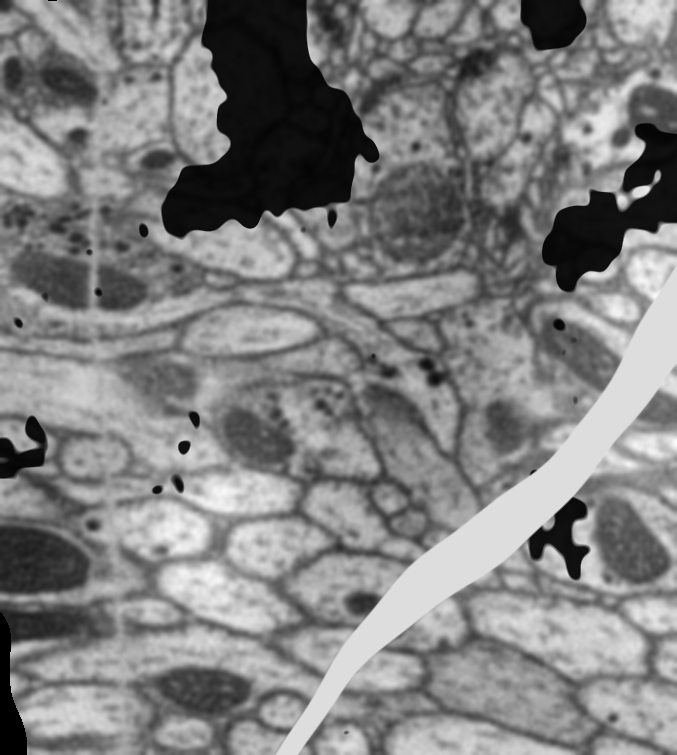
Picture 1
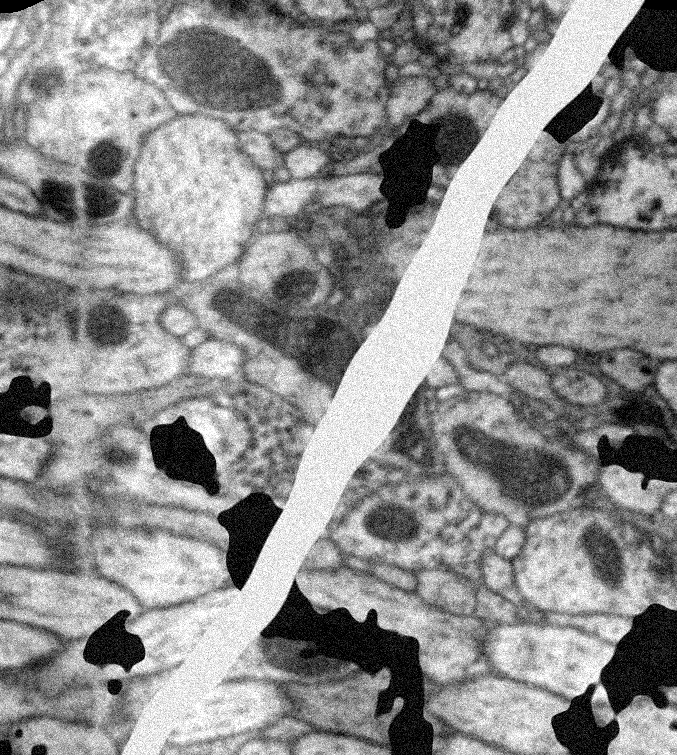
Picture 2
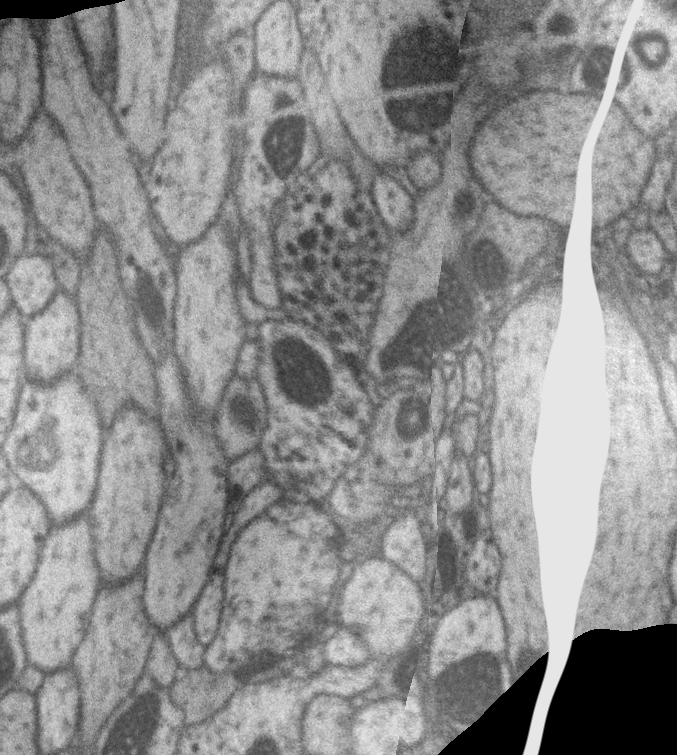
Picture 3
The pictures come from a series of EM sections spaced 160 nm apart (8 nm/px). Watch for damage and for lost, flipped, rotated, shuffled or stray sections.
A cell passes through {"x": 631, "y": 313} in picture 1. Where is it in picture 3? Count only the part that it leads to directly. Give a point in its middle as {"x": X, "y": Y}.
{"x": 460, "y": 493}

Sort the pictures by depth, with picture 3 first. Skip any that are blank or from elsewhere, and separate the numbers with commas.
3, 2, 1

